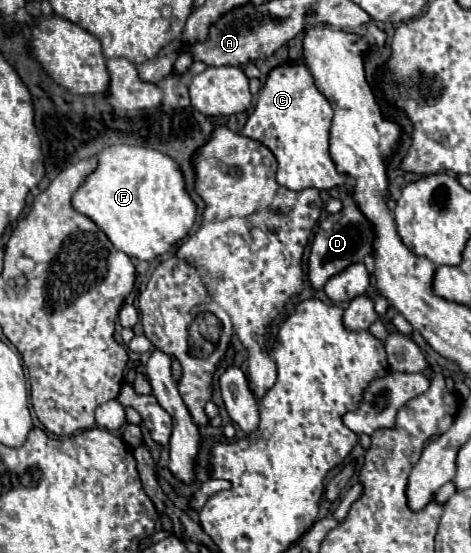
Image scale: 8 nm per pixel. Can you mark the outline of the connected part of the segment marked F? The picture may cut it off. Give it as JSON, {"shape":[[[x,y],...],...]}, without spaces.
{"shape":[[[109,145],[97,155],[97,169],[85,177],[83,185],[75,191],[71,205],[75,211],[87,215],[119,251],[129,257],[151,261],[167,253],[173,243],[189,233],[195,223],[195,204],[199,216],[205,208],[195,192],[194,169],[189,177],[191,185],[185,175],[184,178],[185,183],[177,163],[155,149]]]}

